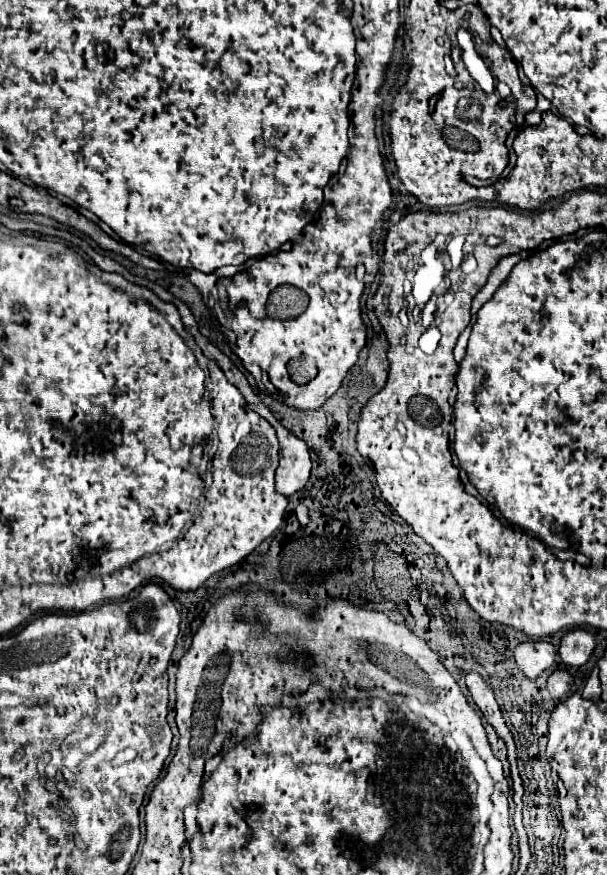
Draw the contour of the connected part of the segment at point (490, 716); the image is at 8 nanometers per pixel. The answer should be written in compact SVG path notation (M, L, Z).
M469 671L469 673L465 675L465 685L467 685L467 689L469 689L469 693L471 693L475 705L481 709L483 717L495 727L495 731L499 733L499 737L504 740L509 762L509 753L516 753L516 747L513 735L511 735L509 727L505 725L503 715L501 715L501 710L502 713L507 713L507 709L501 707L501 705L501 709L499 709L499 705L497 705L497 701L495 701L495 695L493 695L493 689L483 681L483 677L481 677L477 671Z

